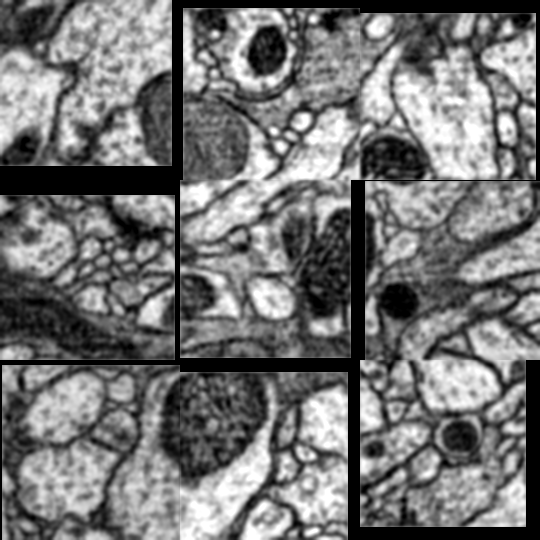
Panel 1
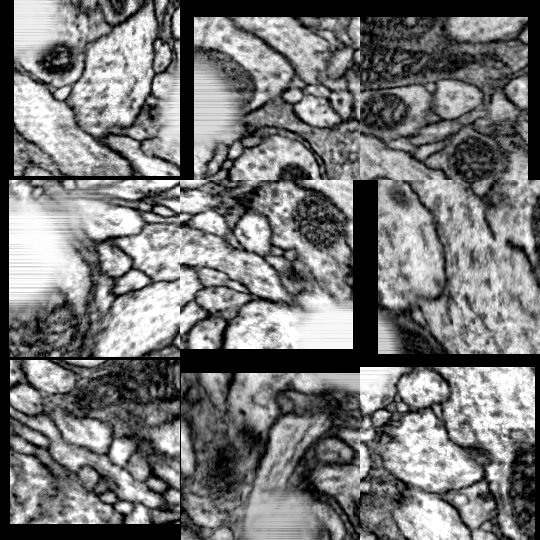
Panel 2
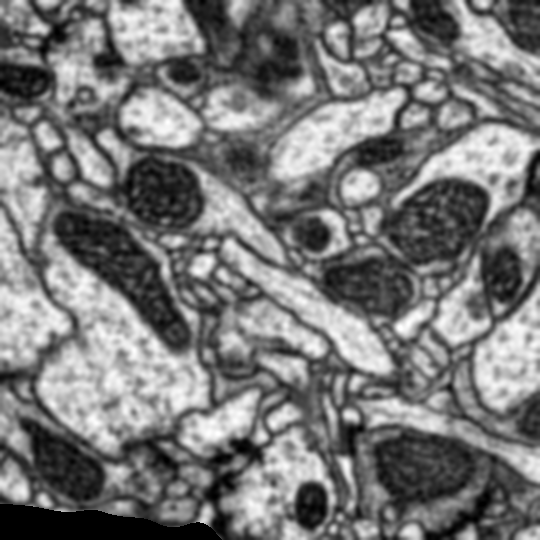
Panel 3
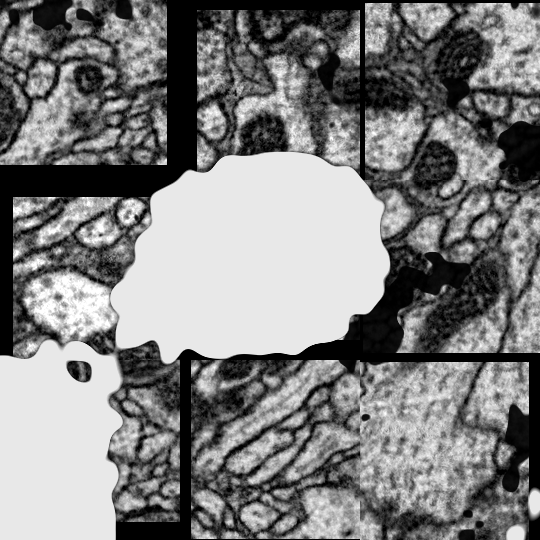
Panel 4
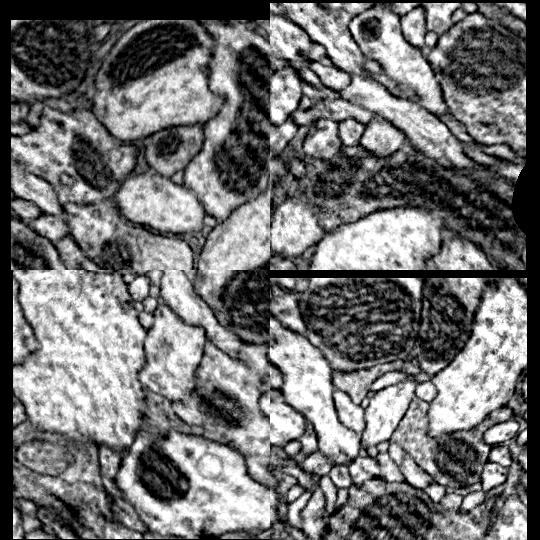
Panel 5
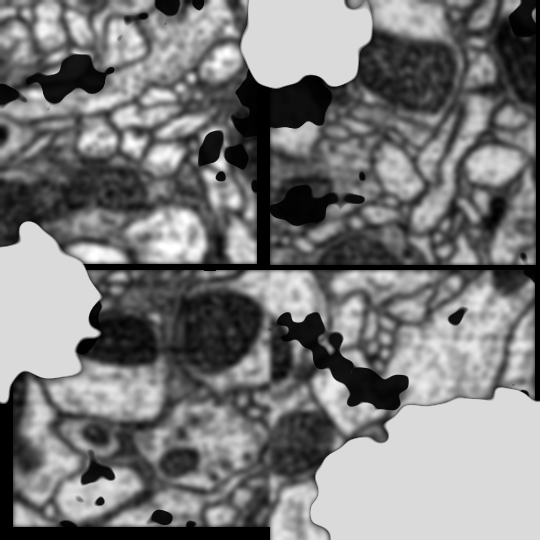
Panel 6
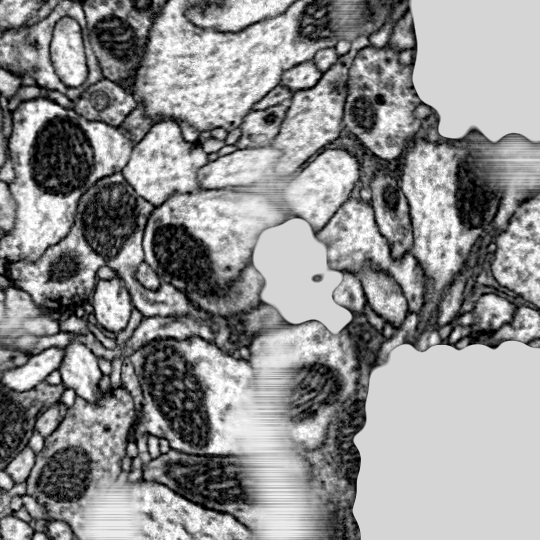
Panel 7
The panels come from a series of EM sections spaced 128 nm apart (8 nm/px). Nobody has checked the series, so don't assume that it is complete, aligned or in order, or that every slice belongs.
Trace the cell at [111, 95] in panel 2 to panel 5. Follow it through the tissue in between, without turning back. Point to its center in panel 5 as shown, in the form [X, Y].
[478, 382]

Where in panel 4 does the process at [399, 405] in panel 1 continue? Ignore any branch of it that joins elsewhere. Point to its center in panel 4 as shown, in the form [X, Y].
[131, 139]

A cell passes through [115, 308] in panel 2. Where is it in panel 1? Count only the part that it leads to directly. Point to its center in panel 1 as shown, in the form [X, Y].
[334, 420]

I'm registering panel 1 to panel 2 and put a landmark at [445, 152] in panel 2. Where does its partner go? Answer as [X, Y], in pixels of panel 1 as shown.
[271, 237]

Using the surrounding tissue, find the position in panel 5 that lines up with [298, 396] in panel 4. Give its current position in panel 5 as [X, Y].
[231, 352]

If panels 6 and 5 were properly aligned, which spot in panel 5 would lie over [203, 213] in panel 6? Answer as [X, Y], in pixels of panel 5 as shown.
[274, 179]

